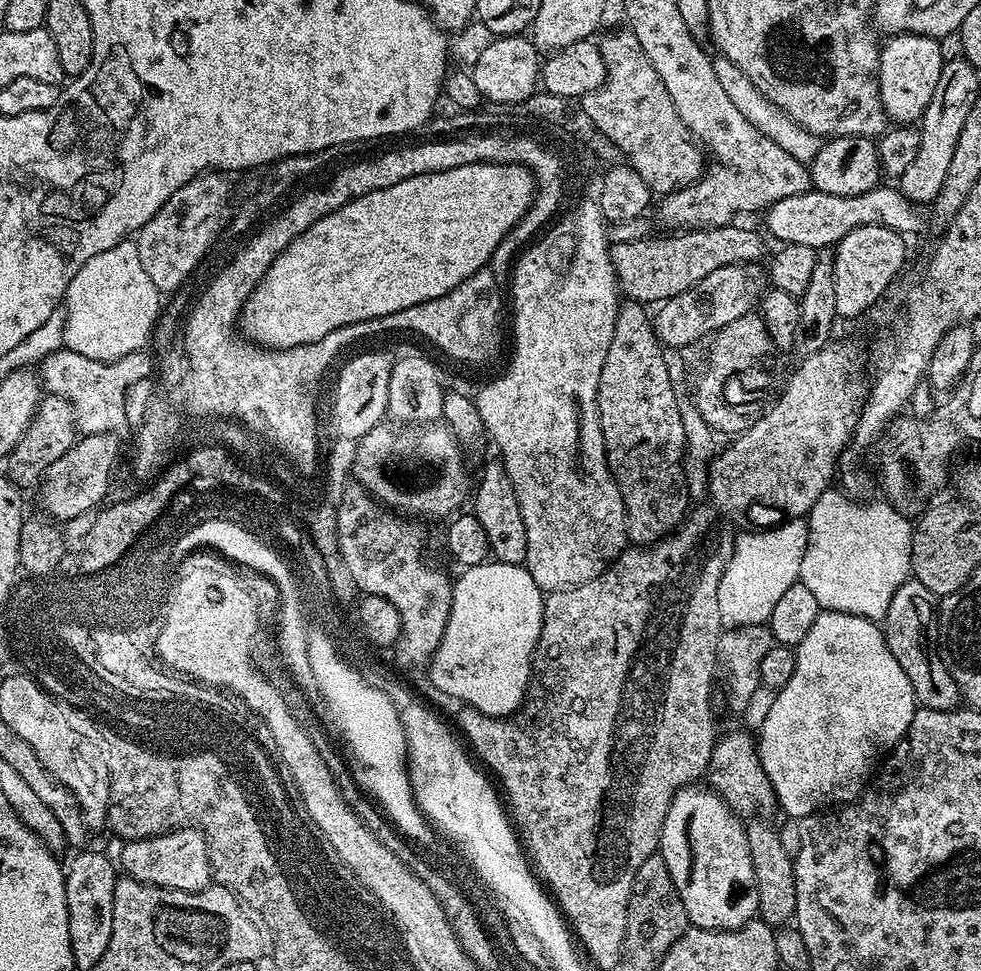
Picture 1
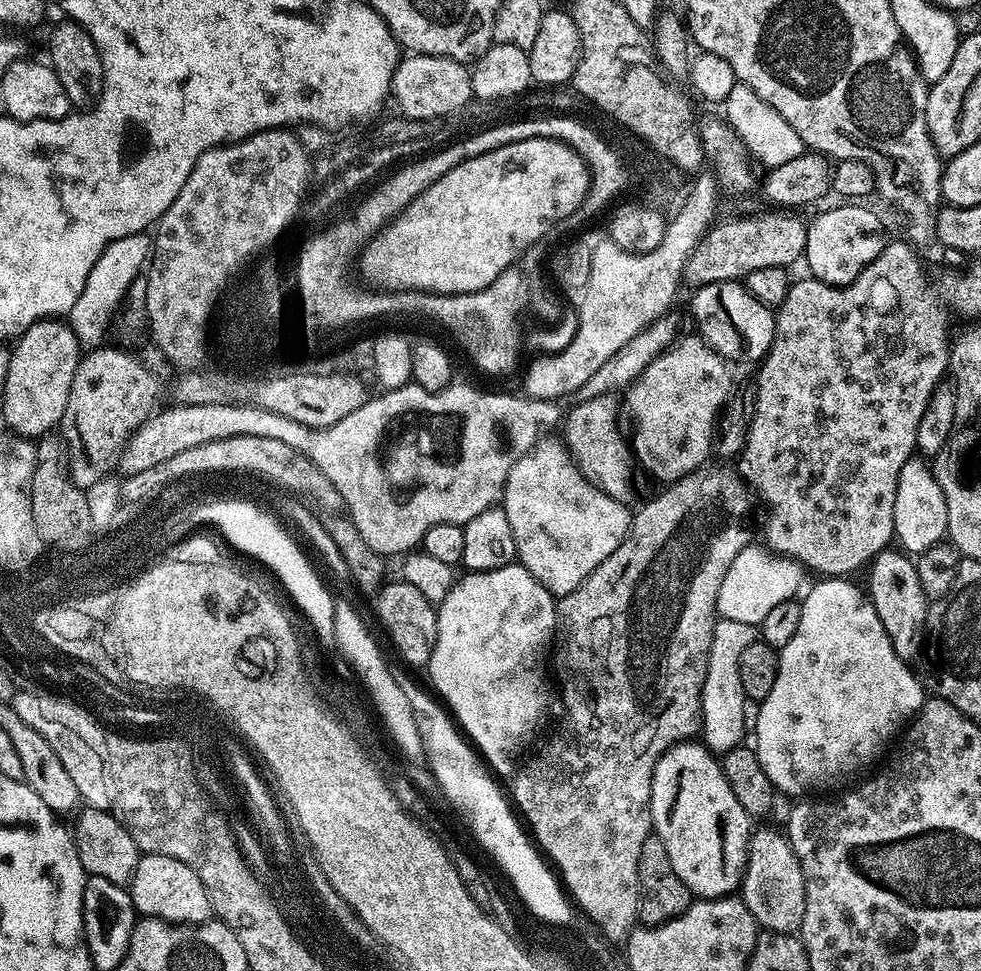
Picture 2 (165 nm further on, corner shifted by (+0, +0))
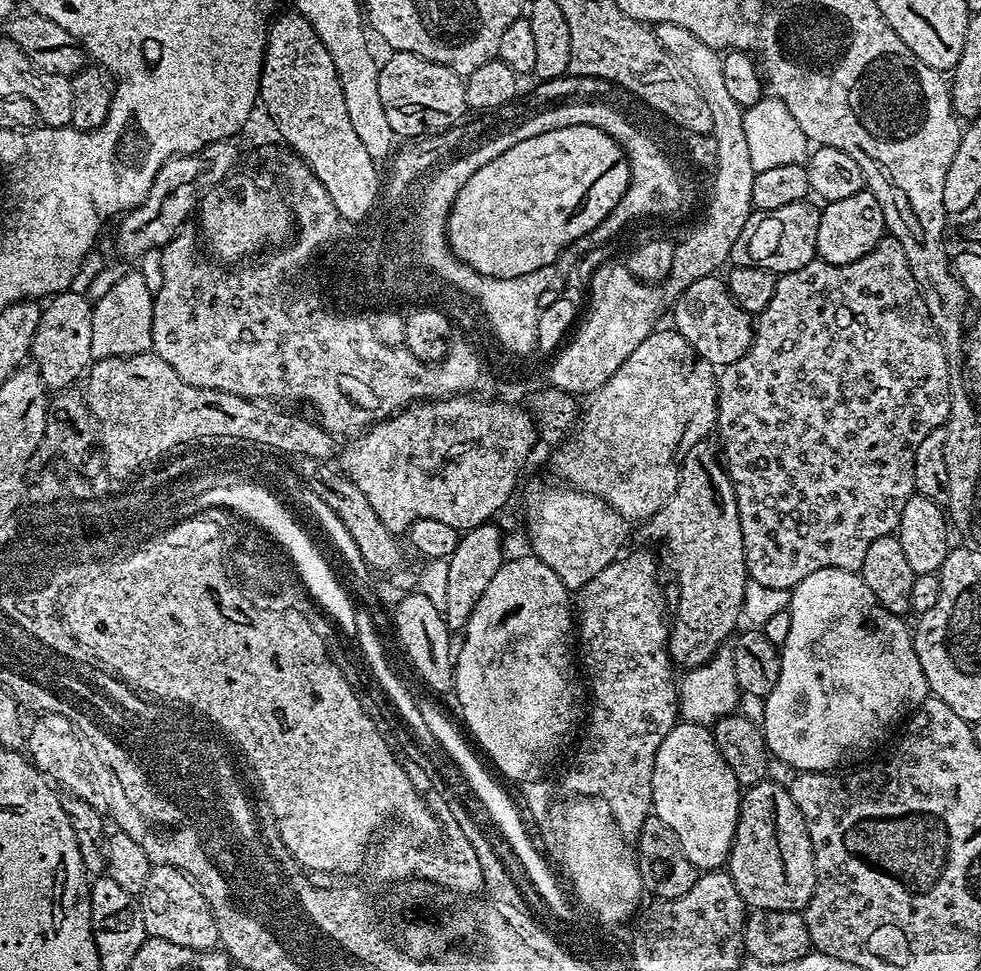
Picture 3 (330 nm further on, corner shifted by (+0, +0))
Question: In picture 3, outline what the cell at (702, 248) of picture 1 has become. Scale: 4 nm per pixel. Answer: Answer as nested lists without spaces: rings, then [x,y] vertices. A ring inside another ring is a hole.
[[[811,199],[790,202],[790,206],[778,206],[778,210],[757,211],[742,226],[738,240],[732,247],[731,263],[735,266],[758,266],[778,276],[802,270],[811,260],[817,259],[818,222],[821,209],[812,205]]]

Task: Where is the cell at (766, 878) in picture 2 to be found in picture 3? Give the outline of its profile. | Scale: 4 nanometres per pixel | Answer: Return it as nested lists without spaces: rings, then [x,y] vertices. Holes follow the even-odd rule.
[[[775,779],[763,780],[761,784],[751,785],[740,797],[740,820],[736,824],[736,833],[732,839],[732,851],[728,853],[726,871],[732,876],[738,894],[742,894],[749,909],[790,910],[803,913],[816,885],[816,863],[810,834],[802,810],[794,806],[794,798],[782,783],[775,784]]]

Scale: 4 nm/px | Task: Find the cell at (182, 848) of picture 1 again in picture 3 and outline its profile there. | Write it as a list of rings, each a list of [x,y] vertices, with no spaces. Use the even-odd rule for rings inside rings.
[[[165,864],[155,865],[149,874],[149,880],[146,882],[144,893],[139,897],[139,901],[149,936],[166,938],[166,942],[174,942],[174,946],[190,946],[190,950],[202,950],[203,952],[215,949],[220,944],[220,927],[216,924],[206,898],[201,894],[197,881],[190,879],[182,870]]]

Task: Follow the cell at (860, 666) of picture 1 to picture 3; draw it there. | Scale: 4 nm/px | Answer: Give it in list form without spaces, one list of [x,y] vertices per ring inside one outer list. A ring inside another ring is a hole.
[[[827,568],[810,574],[803,582],[797,584],[790,592],[790,635],[780,648],[780,673],[778,686],[770,690],[764,699],[765,718],[763,722],[764,737],[768,743],[769,753],[776,756],[784,764],[789,764],[796,772],[836,772],[847,769],[855,760],[860,760],[896,723],[903,721],[913,710],[919,708],[922,701],[927,700],[930,693],[928,683],[922,674],[922,666],[918,662],[918,654],[912,645],[912,632],[904,625],[899,616],[890,614],[874,598],[870,586],[866,586],[863,578],[854,572]]]

